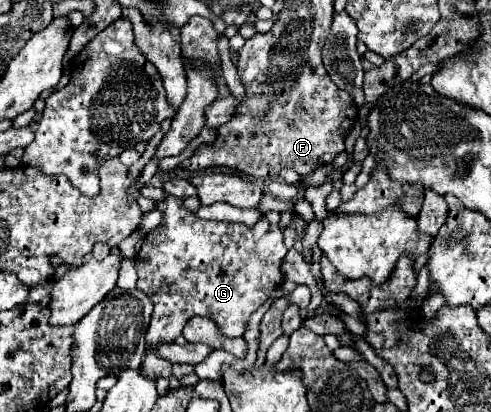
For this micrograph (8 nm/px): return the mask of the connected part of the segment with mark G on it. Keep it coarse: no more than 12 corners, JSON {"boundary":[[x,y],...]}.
{"boundary":[[155,201],[135,255],[147,343],[227,337],[283,281],[283,231]]}

